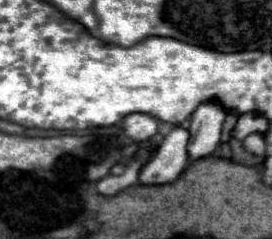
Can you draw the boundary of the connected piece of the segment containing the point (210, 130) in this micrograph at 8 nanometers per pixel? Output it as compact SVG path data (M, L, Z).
M217 101L203 103L195 109L189 125L191 141L187 145L187 153L191 161L197 161L199 157L207 157L217 149L223 121L225 121L225 111Z

